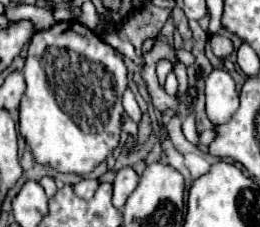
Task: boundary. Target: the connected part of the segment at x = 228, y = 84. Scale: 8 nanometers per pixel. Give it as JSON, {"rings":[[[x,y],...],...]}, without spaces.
{"rings":[[[213,69],[213,73],[205,81],[207,95],[207,117],[213,125],[225,123],[239,109],[239,95],[235,89],[235,81],[227,71]]]}

